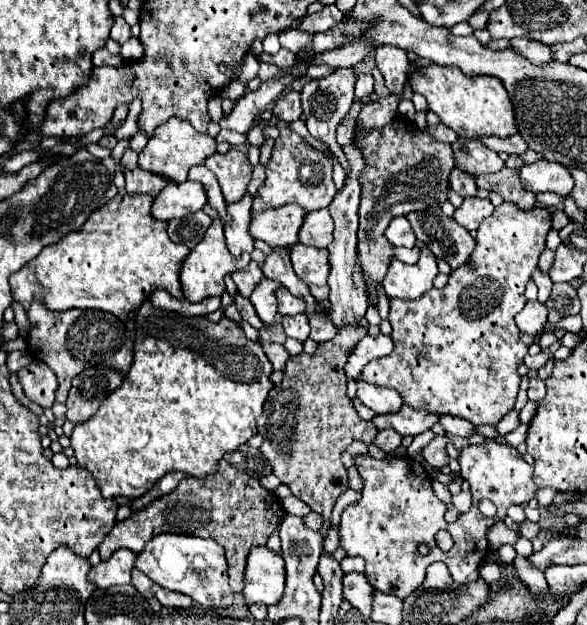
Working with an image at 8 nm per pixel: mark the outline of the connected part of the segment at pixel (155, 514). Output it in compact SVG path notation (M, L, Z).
M222 460L218 472L208 476L206 480L184 478L170 494L164 494L146 508L132 512L124 522L116 522L98 550L100 558L108 560L118 548L128 548L138 554L148 540L164 532L212 538L226 550L229 585L232 592L237 594L242 593L244 588L246 552L250 550L250 546L266 544L268 536L274 532L274 528L278 528L284 516L286 514L278 498L270 490L264 490L258 480Z

